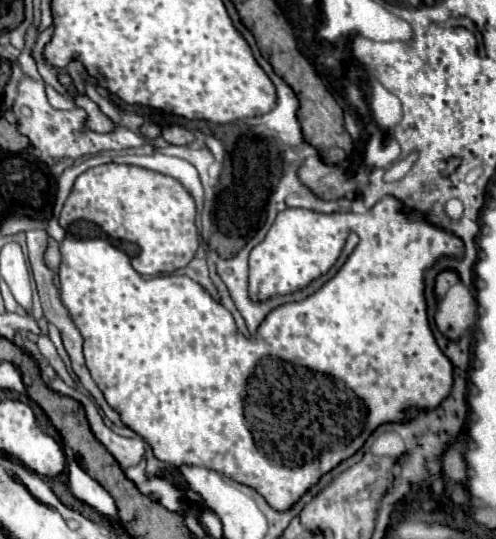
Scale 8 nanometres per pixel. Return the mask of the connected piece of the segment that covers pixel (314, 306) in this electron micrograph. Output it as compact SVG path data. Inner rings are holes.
M384 196L366 214L348 216L352 218L352 226L346 226L344 212L324 214L304 208L286 208L276 216L266 238L250 252L250 276L256 276L260 302L274 298L274 294L302 290L320 278L322 272L328 272L340 258L350 234L348 228L360 236L360 244L348 256L340 272L318 292L302 302L272 310L266 322L260 324L258 338L254 340L242 336L234 316L221 302L216 302L198 282L184 274L140 276L132 268L126 252L100 238L66 238L60 244L60 300L84 338L86 366L106 402L120 414L126 426L152 446L158 460L216 470L254 488L274 510L286 512L302 494L318 484L326 472L354 456L380 424L406 422L414 410L434 410L434 406L440 406L448 398L454 384L454 370L434 340L424 296L424 274L420 272L430 270L440 258L462 258L462 240L428 222L420 210L406 212L404 204L394 196ZM342 382L364 400L366 406L362 406Z

